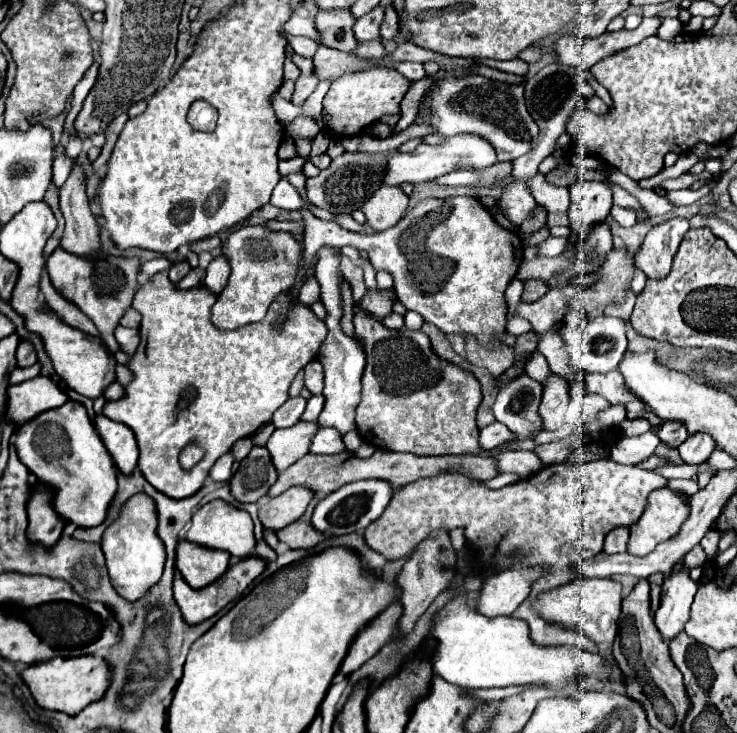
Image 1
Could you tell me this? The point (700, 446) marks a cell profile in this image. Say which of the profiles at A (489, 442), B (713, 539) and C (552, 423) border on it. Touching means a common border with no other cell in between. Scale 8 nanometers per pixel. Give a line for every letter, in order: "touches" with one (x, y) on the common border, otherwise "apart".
A: apart
B: apart
C: apart

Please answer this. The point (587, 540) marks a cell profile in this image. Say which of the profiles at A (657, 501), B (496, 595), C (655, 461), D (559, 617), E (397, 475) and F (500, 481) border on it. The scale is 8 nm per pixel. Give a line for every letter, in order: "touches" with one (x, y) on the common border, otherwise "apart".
A: touches (647, 504)
B: touches (528, 593)
C: touches (643, 468)
D: touches (559, 624)
E: touches (421, 478)
F: touches (500, 487)

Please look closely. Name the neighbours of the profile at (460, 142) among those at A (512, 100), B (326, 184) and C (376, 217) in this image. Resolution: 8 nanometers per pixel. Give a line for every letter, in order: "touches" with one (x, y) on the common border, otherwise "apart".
A: touches (477, 135)
B: touches (384, 168)
C: touches (392, 185)

